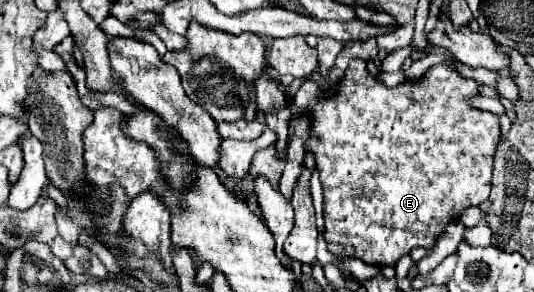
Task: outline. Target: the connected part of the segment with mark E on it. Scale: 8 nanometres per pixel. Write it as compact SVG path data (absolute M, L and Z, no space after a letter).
M351 59L349 67L335 87L333 93L323 93L317 103L311 101L307 107L307 115L311 119L309 125L309 139L305 141L305 151L313 153L321 187L323 187L323 217L325 217L325 241L333 255L337 257L351 257L361 259L367 265L395 265L403 255L407 255L413 247L425 247L431 249L441 235L441 231L459 219L461 211L471 205L481 205L489 197L489 179L493 169L493 151L497 149L501 131L499 131L499 119L493 113L485 113L479 109L473 109L467 103L469 95L477 95L479 83L473 79L463 79L457 71L453 71L449 65L441 63L437 67L431 67L423 79L419 81L405 81L397 87L383 85L375 75L371 75L365 67L363 59Z

